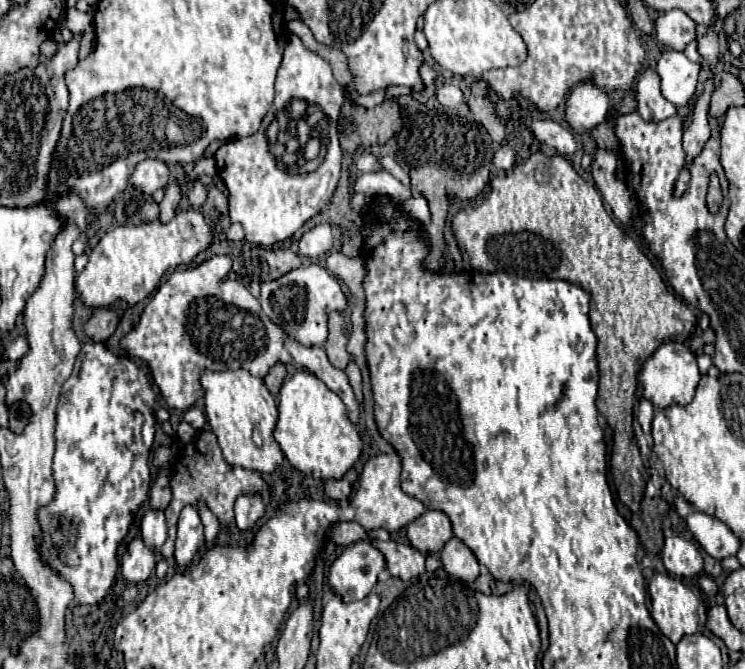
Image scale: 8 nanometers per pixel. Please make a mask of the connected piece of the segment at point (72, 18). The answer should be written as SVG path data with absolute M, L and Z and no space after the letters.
M69 7L67 15L65 15L65 25L67 25L67 29L71 29L71 33L83 35L85 31L93 31L93 17L77 11L75 7Z

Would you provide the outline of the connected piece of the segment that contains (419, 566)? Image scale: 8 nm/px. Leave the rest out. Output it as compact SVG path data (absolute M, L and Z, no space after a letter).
M371 541L387 561L387 569L393 577L399 577L403 581L410 581L425 573L425 555L413 549L407 543L397 541Z

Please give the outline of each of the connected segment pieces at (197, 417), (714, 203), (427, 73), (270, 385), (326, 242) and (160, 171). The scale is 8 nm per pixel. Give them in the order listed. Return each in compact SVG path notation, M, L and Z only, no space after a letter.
M191 407L184 416L184 420L191 424L197 431L201 430L206 424L206 417L203 411L198 408Z
M713 175L711 177L711 183L709 183L709 193L707 193L707 203L709 203L709 209L711 211L717 211L719 205L721 205L721 187L719 187L719 179Z
M427 63L421 65L419 75L421 75L421 81L423 81L423 87L425 87L425 89L427 89L429 85L433 85L433 83L439 79L439 73L435 71L435 67L431 67L431 65L427 65Z
M277 363L273 369L269 369L267 377L263 379L263 381L265 381L265 385L267 385L267 389L269 389L275 397L277 397L277 393L279 393L279 387L281 387L281 383L283 383L285 375L287 375L285 365L283 365L283 363Z
M319 223L299 239L299 251L297 253L301 257L319 257L321 253L329 251L331 245L333 245L331 225Z
M145 159L137 163L131 183L143 193L153 195L157 189L163 189L169 183L169 167L161 159Z

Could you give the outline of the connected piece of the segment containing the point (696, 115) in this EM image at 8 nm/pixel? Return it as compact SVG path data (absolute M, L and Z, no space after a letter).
M711 75L711 77L707 77L707 81L703 85L703 93L695 101L691 125L685 129L685 135L683 135L683 149L687 153L687 161L693 161L703 151L707 139L711 137L707 113L709 113L709 99L711 99L713 89L715 89L715 81Z

